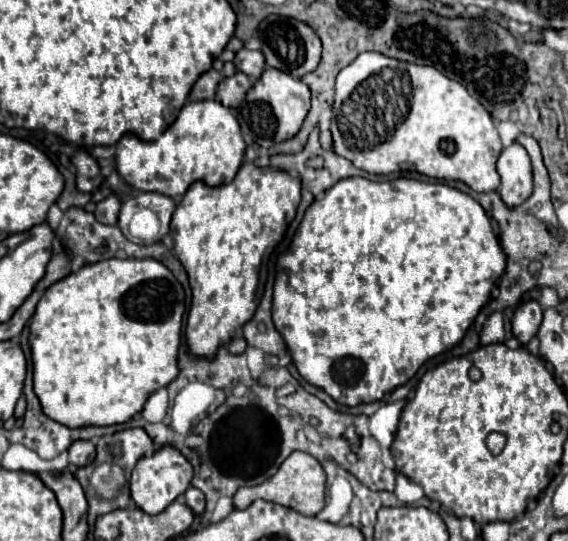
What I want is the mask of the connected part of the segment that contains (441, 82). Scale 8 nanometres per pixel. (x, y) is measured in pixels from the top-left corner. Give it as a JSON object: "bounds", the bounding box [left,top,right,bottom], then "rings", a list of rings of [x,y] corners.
{"bounds":[330,51,502,193],"rings":[[[374,51],[360,53],[336,77],[334,117],[330,131],[334,151],[372,175],[388,175],[410,167],[434,179],[464,181],[478,193],[496,191],[500,187],[496,159],[502,151],[502,143],[490,113],[482,107],[482,103],[470,97],[470,93],[458,81],[448,79],[436,67],[390,59]]]}

